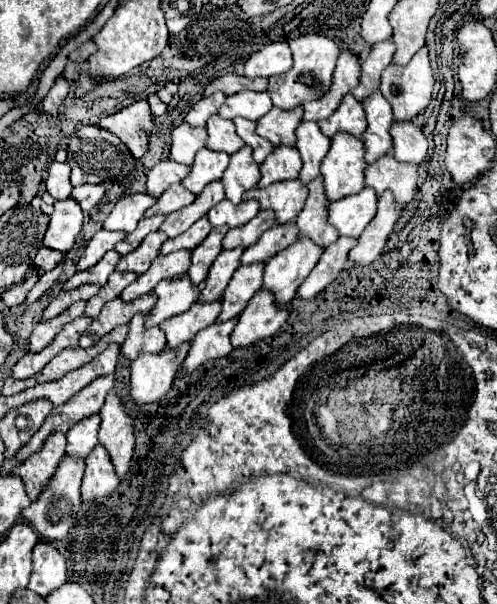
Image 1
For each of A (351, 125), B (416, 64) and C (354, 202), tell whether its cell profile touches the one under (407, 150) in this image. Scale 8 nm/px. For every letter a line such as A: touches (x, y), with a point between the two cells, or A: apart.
A: apart
B: touches (403, 120)
C: apart

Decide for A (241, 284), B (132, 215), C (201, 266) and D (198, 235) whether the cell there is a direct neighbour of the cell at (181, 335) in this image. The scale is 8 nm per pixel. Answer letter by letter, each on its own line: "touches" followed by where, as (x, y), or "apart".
A: touches (221, 309)
B: apart
C: apart
D: apart

